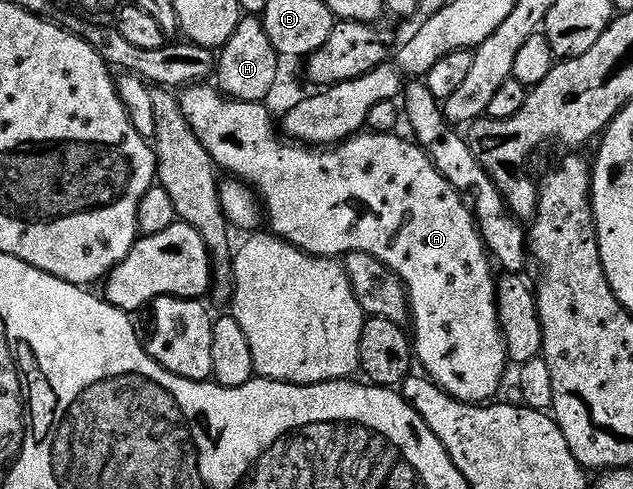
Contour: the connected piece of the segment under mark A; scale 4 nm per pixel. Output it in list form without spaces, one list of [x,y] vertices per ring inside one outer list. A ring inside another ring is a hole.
[[[196,83],[194,87],[182,88],[178,98],[185,121],[189,123],[193,133],[201,141],[201,145],[205,145],[205,149],[213,157],[216,168],[222,169],[224,172],[227,170],[228,176],[246,183],[259,196],[262,210],[265,212],[266,226],[271,226],[268,227],[270,234],[274,235],[276,239],[284,239],[286,243],[292,243],[294,247],[300,247],[306,255],[346,257],[351,251],[360,251],[377,257],[377,261],[386,265],[405,285],[407,300],[411,306],[409,327],[413,332],[413,355],[418,366],[420,363],[424,367],[420,368],[425,372],[427,378],[433,380],[443,390],[448,391],[454,399],[460,399],[463,403],[483,405],[498,396],[495,394],[498,393],[499,386],[503,383],[503,374],[506,373],[507,367],[509,368],[509,360],[507,343],[503,340],[503,330],[499,324],[499,307],[495,303],[497,275],[491,272],[493,263],[489,258],[487,246],[484,245],[483,239],[479,235],[479,225],[475,221],[468,200],[460,195],[457,189],[453,189],[453,185],[449,185],[449,181],[445,181],[443,174],[433,165],[431,158],[418,143],[410,138],[402,139],[399,133],[389,135],[360,133],[351,136],[344,143],[335,144],[334,147],[312,149],[302,143],[284,141],[277,130],[276,120],[275,123],[271,120],[271,115],[266,111],[266,106],[263,103],[239,103],[236,99],[228,99],[222,91],[207,83]]]

